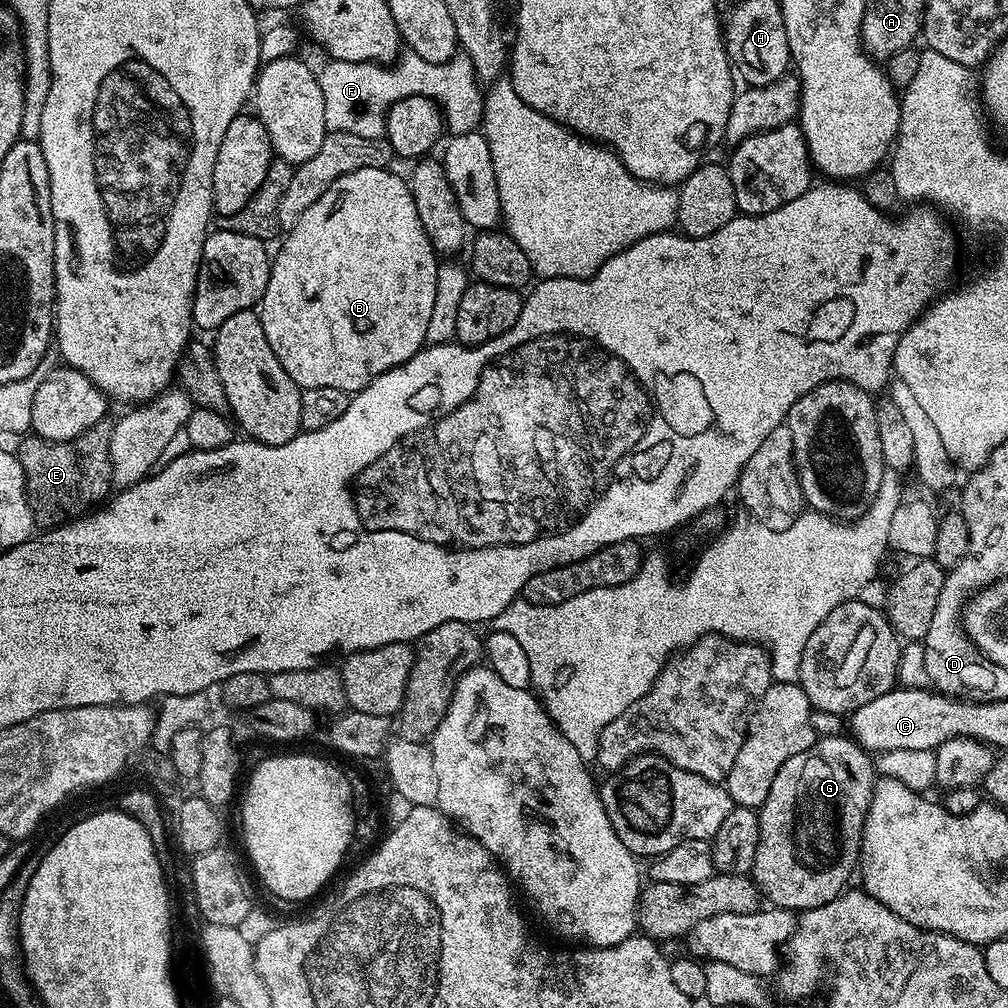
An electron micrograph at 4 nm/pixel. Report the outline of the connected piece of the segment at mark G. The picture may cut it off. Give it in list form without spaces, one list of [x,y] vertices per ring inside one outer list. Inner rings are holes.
[[[844,734],[819,737],[815,744],[812,744],[806,750],[802,750],[802,754],[794,754],[794,758],[782,762],[782,770],[778,770],[778,774],[774,774],[774,782],[770,782],[770,794],[766,794],[766,802],[758,809],[760,817],[760,841],[758,842],[758,854],[754,854],[754,866],[750,873],[752,879],[760,887],[761,897],[771,907],[787,908],[788,911],[799,914],[808,908],[826,906],[826,902],[838,898],[841,892],[849,887],[848,879],[854,876],[860,863],[862,830],[866,822],[868,807],[872,801],[872,789],[875,788],[877,779],[878,773],[873,757],[865,748],[856,743],[855,740]]]

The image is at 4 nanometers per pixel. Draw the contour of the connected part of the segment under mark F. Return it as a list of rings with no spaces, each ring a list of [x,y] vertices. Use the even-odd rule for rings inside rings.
[[[409,52],[398,56],[393,66],[341,60],[330,60],[327,63],[318,74],[324,96],[327,131],[381,139],[389,106],[402,98],[416,96],[430,97],[439,104],[444,115],[445,129],[451,135],[477,131],[483,123],[484,92],[474,74],[473,63],[463,54],[452,56],[445,63],[427,62]]]

